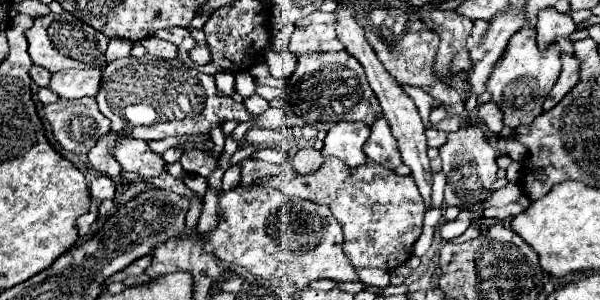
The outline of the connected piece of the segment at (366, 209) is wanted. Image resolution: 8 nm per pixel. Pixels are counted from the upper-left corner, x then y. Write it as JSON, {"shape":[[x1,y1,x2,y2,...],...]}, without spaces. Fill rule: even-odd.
{"shape":[[324,158,324,164,316,174,296,176,292,182,264,178,258,180,258,184,272,184,282,188,288,196,328,206,344,230,344,254,356,268,394,270,410,258,412,246,422,234,426,208,416,182,412,176,398,176,394,170,376,162,348,168,336,158]]}

